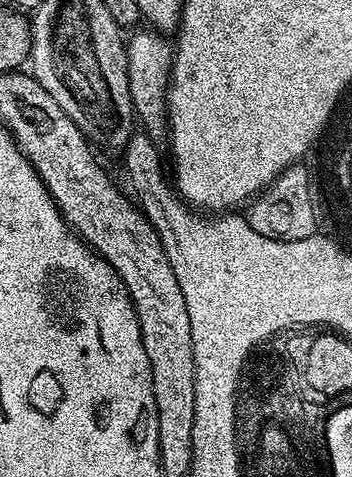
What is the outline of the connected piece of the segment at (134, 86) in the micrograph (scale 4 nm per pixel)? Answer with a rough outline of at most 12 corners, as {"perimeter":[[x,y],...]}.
{"perimeter":[[138,29],[125,43],[127,88],[150,138],[166,137],[175,46]]}

